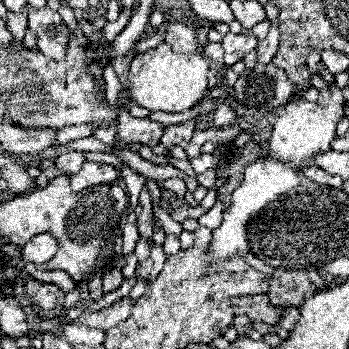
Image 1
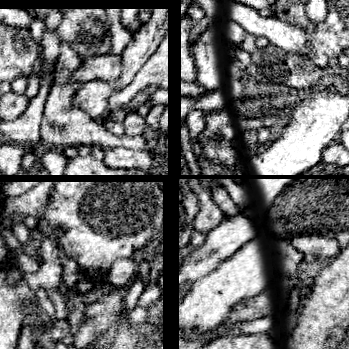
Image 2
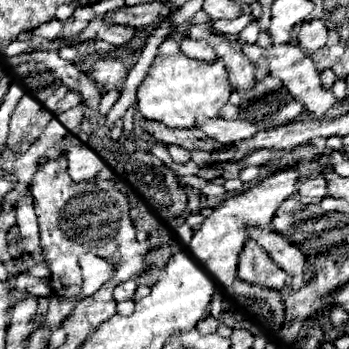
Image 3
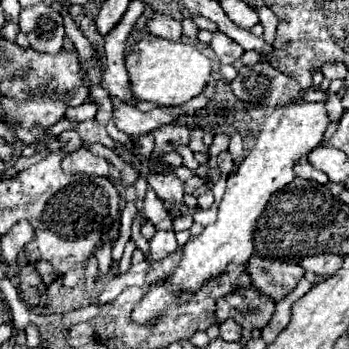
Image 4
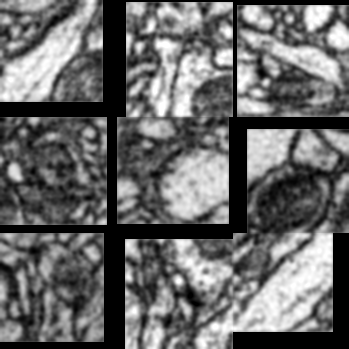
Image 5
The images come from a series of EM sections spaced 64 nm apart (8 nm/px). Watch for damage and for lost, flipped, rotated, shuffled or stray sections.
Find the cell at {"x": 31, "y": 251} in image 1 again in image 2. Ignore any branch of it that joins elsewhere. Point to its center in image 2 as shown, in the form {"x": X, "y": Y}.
{"x": 49, "y": 277}

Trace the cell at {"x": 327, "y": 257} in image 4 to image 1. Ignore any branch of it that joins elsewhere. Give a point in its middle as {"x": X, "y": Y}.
{"x": 340, "y": 269}

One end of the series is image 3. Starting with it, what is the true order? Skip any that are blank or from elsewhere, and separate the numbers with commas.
3, 5, 2, 4, 1

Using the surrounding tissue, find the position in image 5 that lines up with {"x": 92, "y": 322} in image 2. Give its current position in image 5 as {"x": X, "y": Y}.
{"x": 205, "y": 342}

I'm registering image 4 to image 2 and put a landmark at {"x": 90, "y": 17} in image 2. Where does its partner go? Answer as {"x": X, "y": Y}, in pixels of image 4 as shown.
{"x": 43, "y": 21}

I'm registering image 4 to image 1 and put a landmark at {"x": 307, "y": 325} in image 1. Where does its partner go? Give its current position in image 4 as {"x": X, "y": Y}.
{"x": 294, "y": 327}

